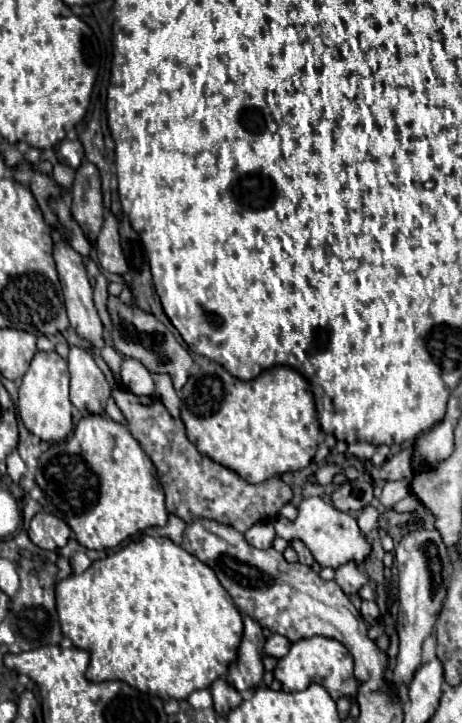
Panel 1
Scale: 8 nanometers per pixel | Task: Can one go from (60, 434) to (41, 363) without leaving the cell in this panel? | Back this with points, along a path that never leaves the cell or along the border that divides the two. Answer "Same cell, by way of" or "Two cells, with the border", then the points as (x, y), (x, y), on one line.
Same cell, by way of (58, 433)

